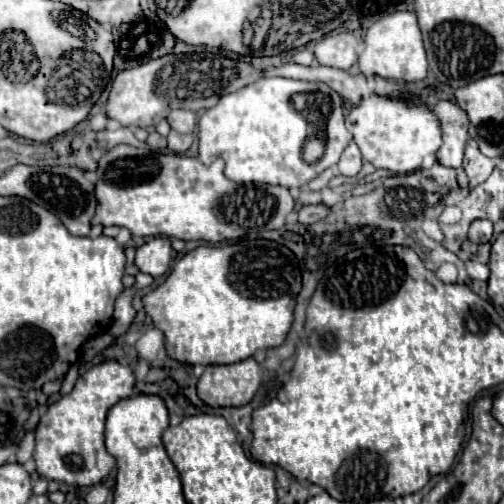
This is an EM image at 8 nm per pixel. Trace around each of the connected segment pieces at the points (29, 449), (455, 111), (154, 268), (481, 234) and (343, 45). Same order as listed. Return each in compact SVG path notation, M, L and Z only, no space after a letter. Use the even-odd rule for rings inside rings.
M34 430L27 432L18 444L19 444L19 451L16 454L15 461L20 464L24 464L33 457L35 448Z
M440 100L434 106L436 118L440 120L440 130L442 130L442 146L436 152L436 160L442 166L452 166L458 168L462 166L462 156L464 156L464 146L468 140L468 116L464 110L458 108L458 104L444 102Z
M164 236L152 238L136 250L136 266L140 268L140 272L146 272L154 278L164 276L170 262L172 262L170 238L164 238Z
M476 220L476 222L472 222L468 238L472 242L476 242L476 244L490 242L490 238L492 238L492 222L490 220Z
M352 32L332 34L314 46L314 56L322 66L348 70L358 60L358 44L360 42Z

